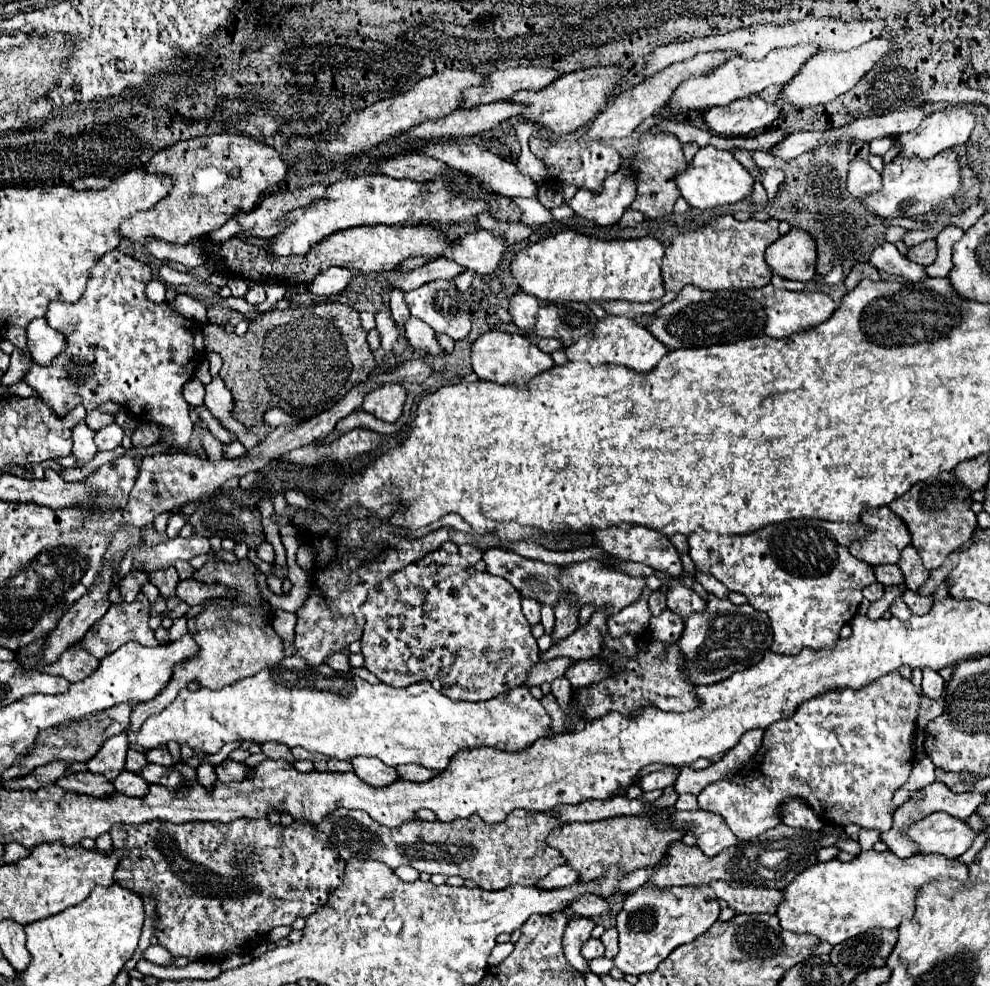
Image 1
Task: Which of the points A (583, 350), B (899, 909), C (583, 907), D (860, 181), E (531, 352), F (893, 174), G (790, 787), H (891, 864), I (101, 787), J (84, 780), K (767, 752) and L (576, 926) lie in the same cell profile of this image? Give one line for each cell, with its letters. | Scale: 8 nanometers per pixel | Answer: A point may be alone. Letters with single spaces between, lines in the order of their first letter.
A
B H
C
D
E
F
G K
I J
L

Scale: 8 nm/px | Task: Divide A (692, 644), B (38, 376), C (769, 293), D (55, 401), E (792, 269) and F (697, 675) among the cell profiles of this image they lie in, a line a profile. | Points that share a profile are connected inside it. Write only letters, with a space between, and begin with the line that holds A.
A F
B D
C
E

